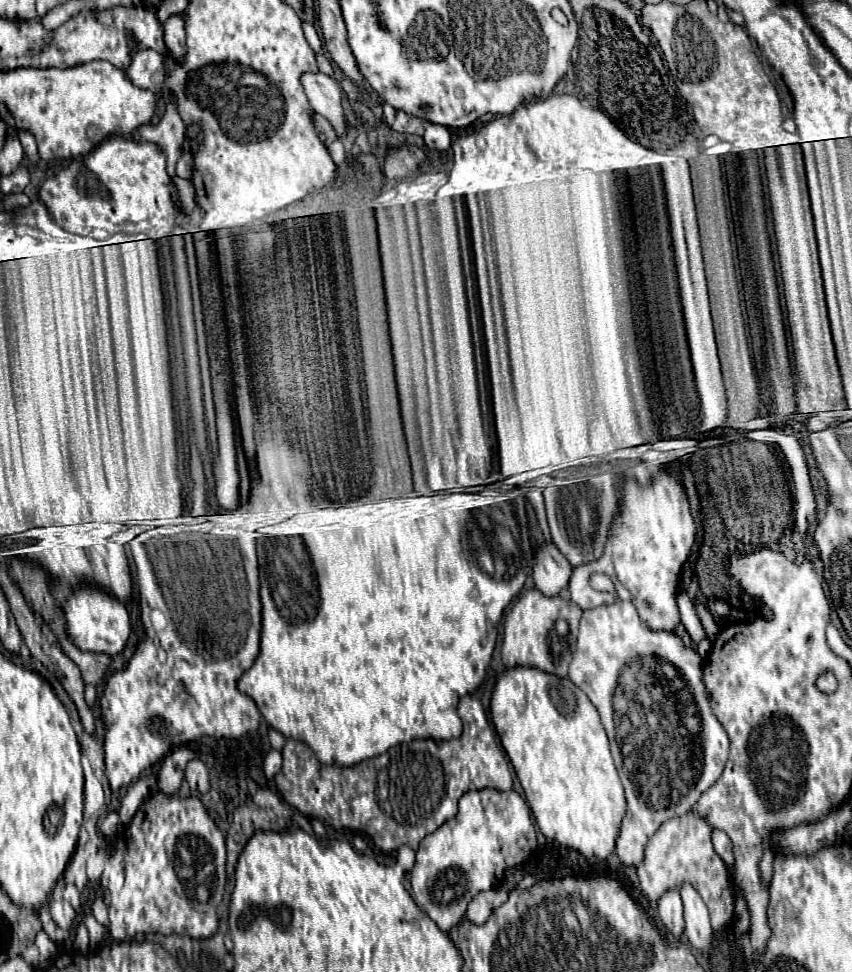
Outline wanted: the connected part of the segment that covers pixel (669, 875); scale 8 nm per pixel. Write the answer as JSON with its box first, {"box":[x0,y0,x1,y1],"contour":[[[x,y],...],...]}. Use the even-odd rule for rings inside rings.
{"box":[637,811,737,931],"contour":[[[689,811],[687,815],[681,817],[673,817],[659,827],[659,831],[651,837],[647,845],[645,861],[637,867],[637,875],[641,881],[641,889],[645,891],[649,901],[659,901],[663,893],[679,891],[683,883],[689,883],[705,901],[715,931],[721,931],[733,925],[735,921],[737,897],[731,883],[729,867],[713,849],[709,823],[695,811]]]}

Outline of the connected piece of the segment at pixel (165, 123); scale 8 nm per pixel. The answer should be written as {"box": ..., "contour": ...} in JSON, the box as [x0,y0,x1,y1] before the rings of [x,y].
{"box":[139,103,185,177],"contour":[[[167,103],[167,111],[159,121],[159,125],[143,125],[139,133],[145,141],[151,141],[161,147],[163,155],[167,157],[167,173],[169,177],[175,177],[175,165],[183,155],[183,143],[185,143],[185,125],[175,105]]]}

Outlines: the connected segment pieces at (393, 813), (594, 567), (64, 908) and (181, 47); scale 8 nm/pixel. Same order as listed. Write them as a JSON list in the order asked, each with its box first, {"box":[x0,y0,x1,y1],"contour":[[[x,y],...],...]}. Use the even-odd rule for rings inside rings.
[{"box":[275,695,513,853],"contour":[[[465,695],[459,701],[459,717],[463,721],[463,735],[459,739],[401,743],[353,767],[323,765],[309,745],[287,739],[283,769],[275,777],[277,789],[303,815],[321,819],[335,829],[361,831],[385,853],[399,851],[403,845],[417,851],[425,835],[455,817],[457,801],[467,791],[485,787],[497,791],[513,789],[511,763],[483,705],[475,697]]]},{"box":[569,470,697,633],"contour":[[[657,470],[651,475],[651,483],[647,487],[641,487],[625,477],[623,509],[615,527],[609,531],[605,553],[601,559],[573,569],[573,577],[569,581],[569,597],[581,609],[609,605],[611,595],[595,591],[589,585],[589,577],[593,573],[605,573],[631,593],[631,601],[637,607],[645,627],[651,631],[673,633],[679,625],[679,609],[675,597],[681,569],[695,545],[695,539],[697,525],[691,517],[687,495],[671,475]]]},{"box":[49,895,75,929],"contour":[[[55,895],[49,903],[49,913],[53,917],[53,921],[63,927],[63,929],[71,929],[73,921],[75,921],[75,911],[69,905],[69,901],[65,901],[61,895]]]},{"box":[165,15,185,61],"contour":[[[173,15],[165,21],[165,45],[169,45],[169,53],[181,61],[185,55],[185,29],[179,15]]]}]

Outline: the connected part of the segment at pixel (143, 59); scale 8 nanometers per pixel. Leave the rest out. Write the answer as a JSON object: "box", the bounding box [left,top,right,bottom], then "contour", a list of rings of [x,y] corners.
{"box":[127,49,165,93],"contour":[[[151,49],[139,51],[137,57],[133,59],[131,67],[127,69],[127,77],[133,85],[137,85],[141,89],[151,89],[153,93],[159,93],[163,79],[165,79],[161,55],[153,53]]]}

